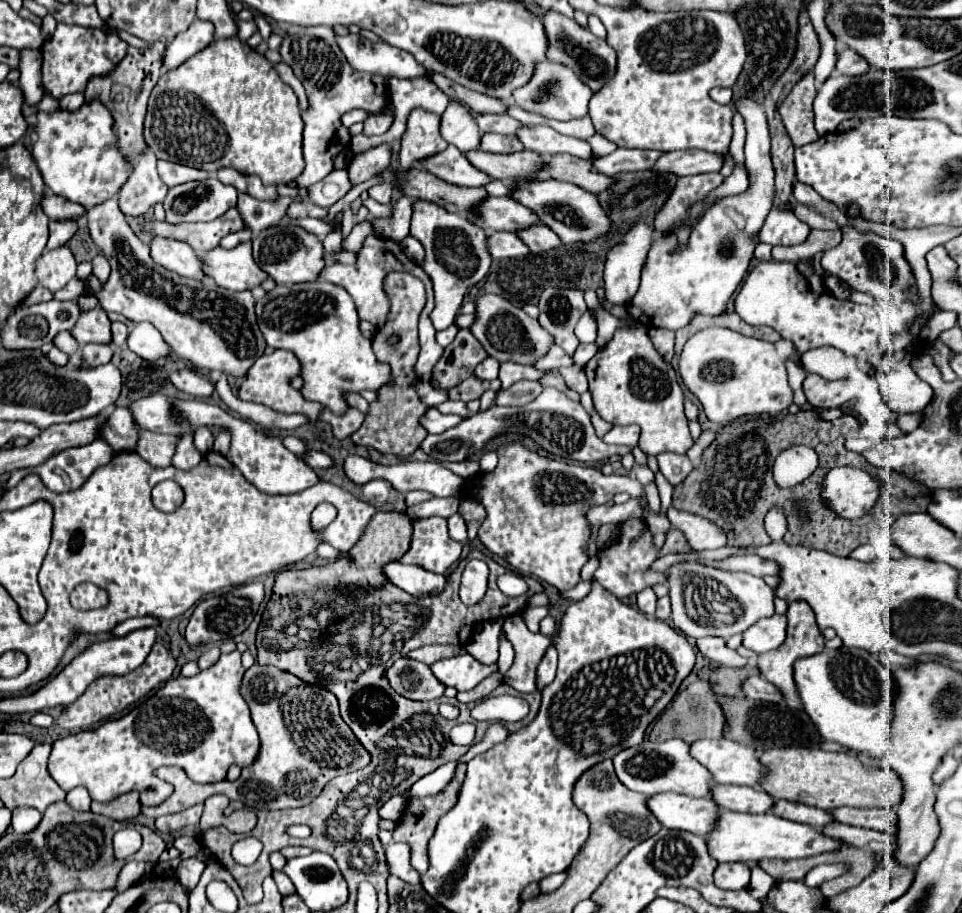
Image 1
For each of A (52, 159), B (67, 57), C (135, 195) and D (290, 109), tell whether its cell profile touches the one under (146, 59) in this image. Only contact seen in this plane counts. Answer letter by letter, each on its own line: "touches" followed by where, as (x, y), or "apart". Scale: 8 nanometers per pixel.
A: touches (112, 128)
B: touches (109, 73)
C: touches (141, 157)
D: touches (146, 112)

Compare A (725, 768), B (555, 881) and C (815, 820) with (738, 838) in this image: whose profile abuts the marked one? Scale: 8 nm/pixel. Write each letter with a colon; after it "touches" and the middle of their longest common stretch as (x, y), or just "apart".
A: apart
B: apart
C: touches (796, 821)

